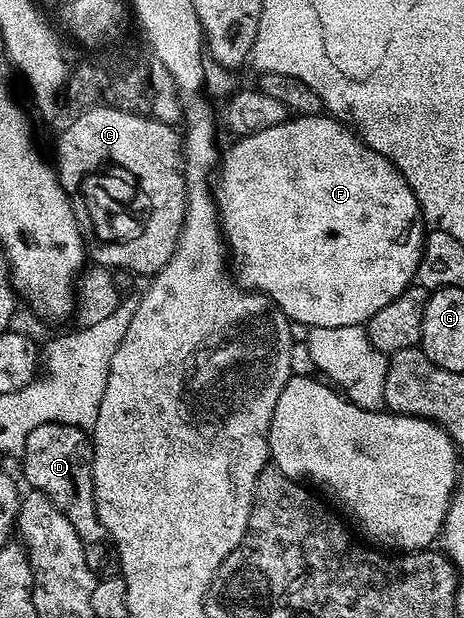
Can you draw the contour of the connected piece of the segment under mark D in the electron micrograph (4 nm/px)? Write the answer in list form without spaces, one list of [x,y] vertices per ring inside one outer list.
[[[52,422],[39,424],[31,436],[27,436],[25,453],[25,478],[32,489],[43,492],[71,520],[75,532],[79,532],[85,546],[87,564],[93,569],[98,579],[112,578],[121,569],[117,559],[117,547],[109,539],[99,516],[95,512],[95,492],[93,491],[93,447],[86,431],[78,426],[68,426]]]

